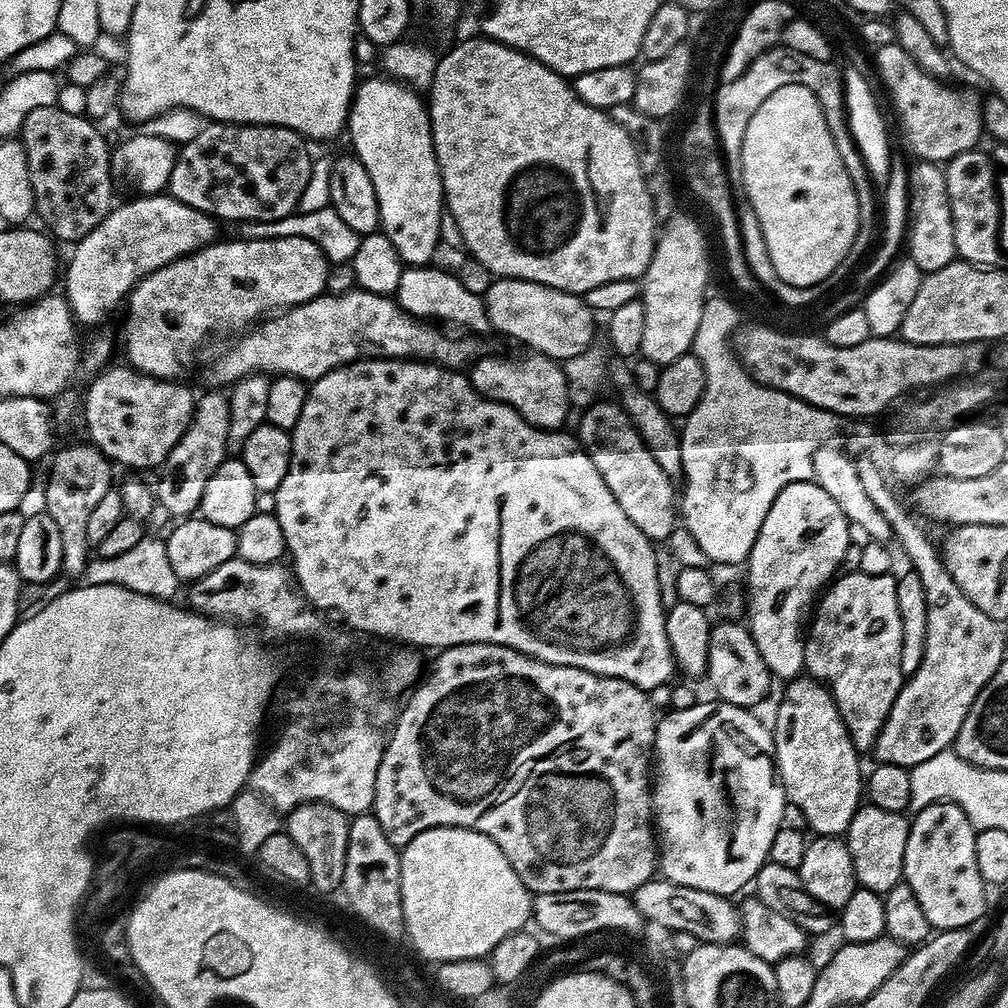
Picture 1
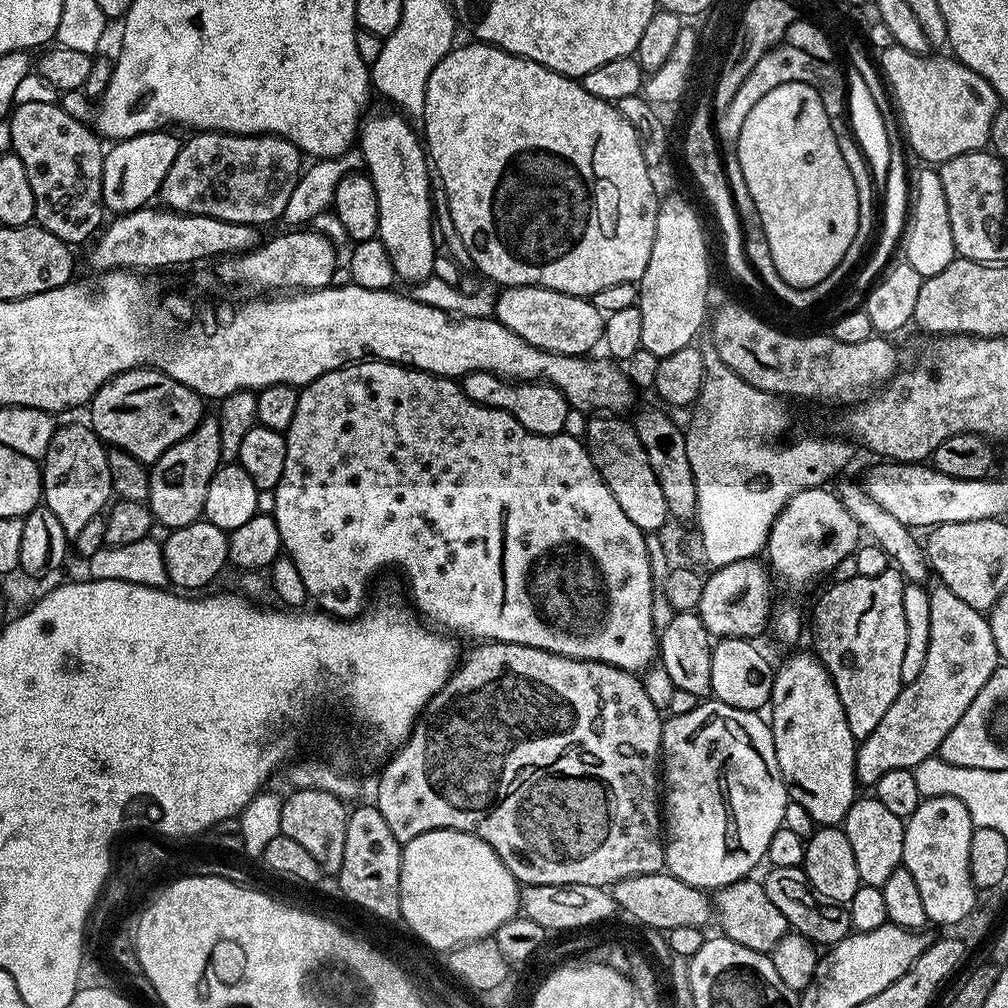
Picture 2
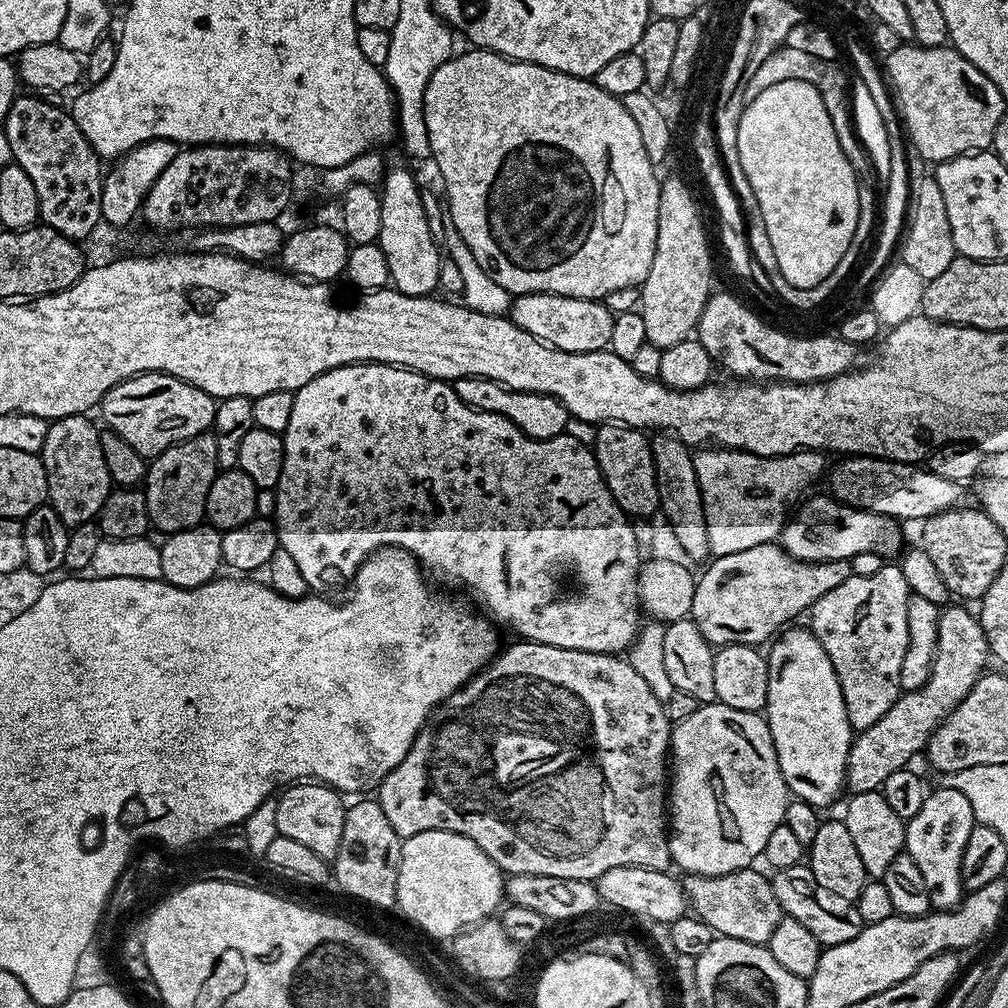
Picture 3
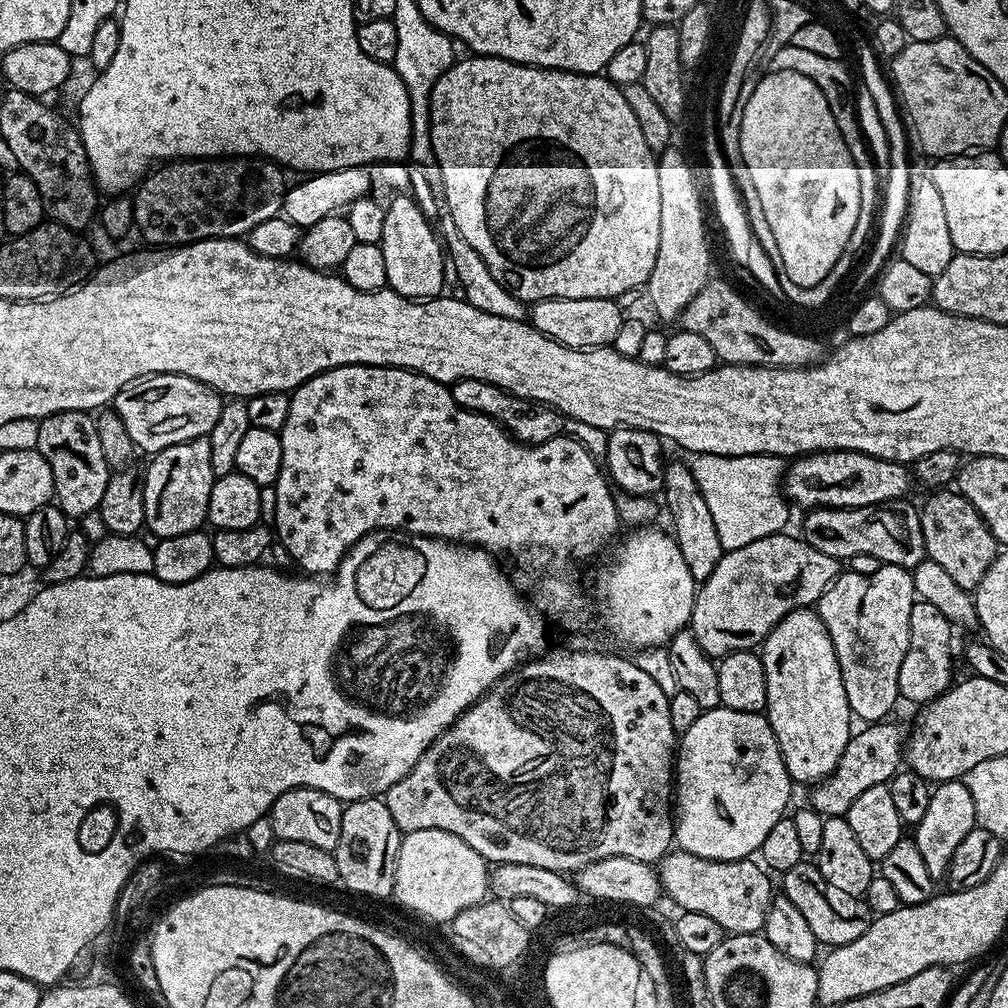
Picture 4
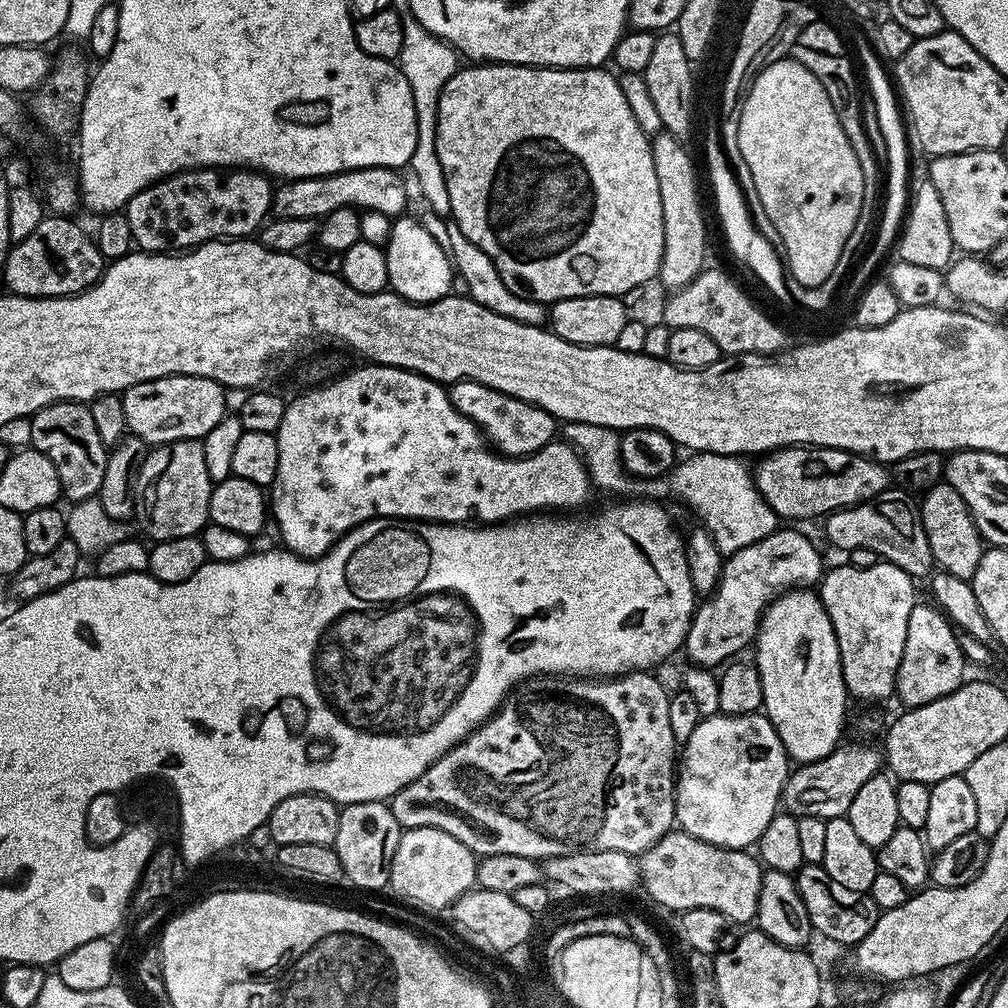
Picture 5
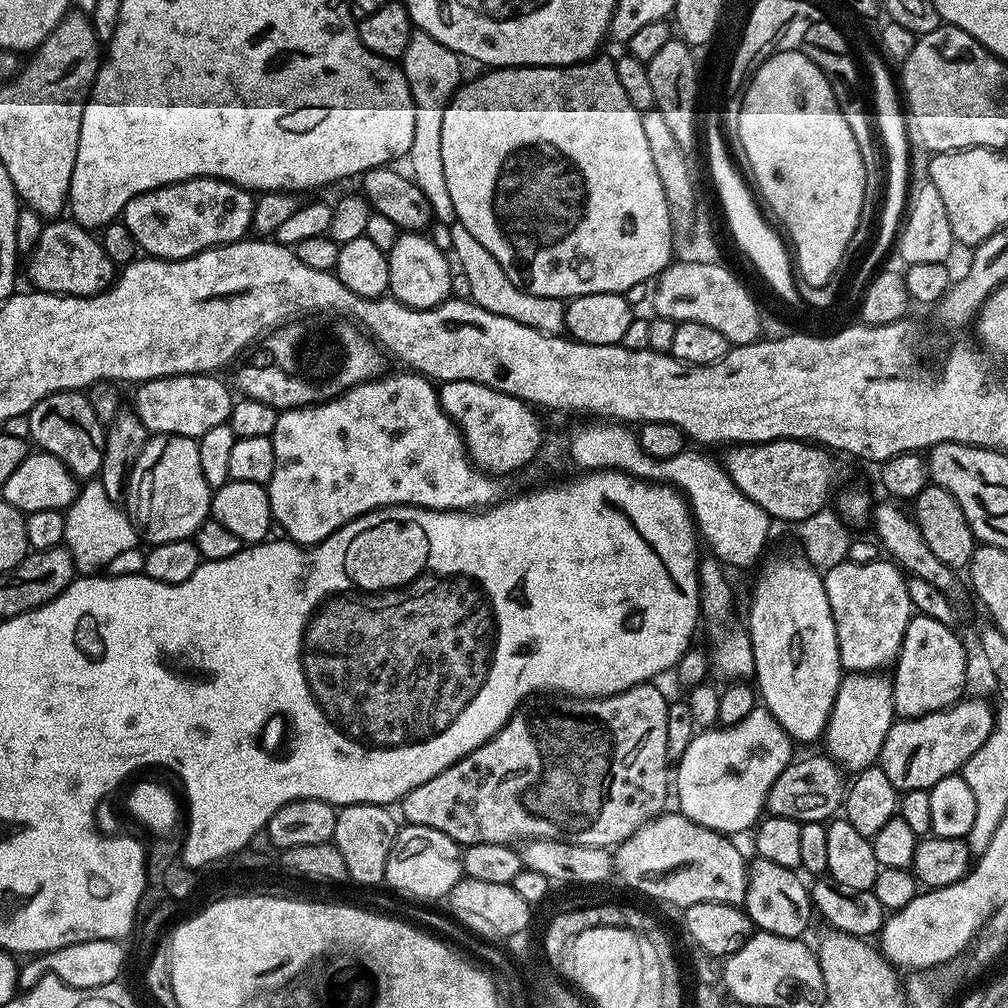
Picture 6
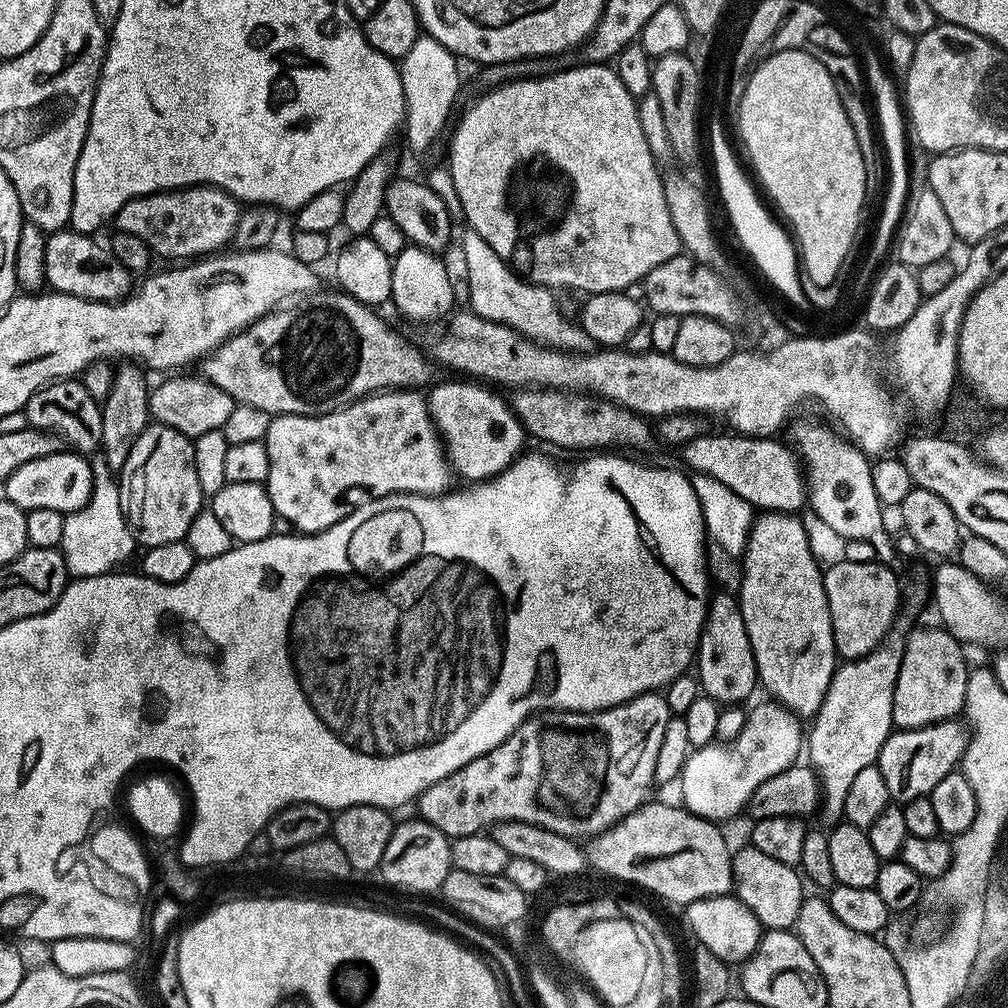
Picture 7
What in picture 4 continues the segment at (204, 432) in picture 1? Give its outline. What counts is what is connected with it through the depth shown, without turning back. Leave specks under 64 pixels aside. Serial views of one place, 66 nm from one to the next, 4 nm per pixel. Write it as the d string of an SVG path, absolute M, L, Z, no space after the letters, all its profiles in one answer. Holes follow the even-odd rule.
M206 438L187 440L163 448L149 460L148 469L142 472L147 531L165 540L203 529L208 519L210 490L217 477L210 466L210 442Z

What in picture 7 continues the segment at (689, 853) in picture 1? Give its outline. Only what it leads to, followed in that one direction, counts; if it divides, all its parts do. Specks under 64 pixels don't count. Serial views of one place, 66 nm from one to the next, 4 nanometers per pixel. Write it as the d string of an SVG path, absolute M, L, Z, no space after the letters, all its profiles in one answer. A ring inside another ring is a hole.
M767 702L760 704L756 709L751 709L746 718L746 726L742 726L742 734L728 744L713 742L704 748L697 748L688 755L688 761L680 772L682 782L683 807L701 816L703 820L725 822L731 816L743 813L748 807L748 800L766 782L766 778L774 778L774 774L782 774L791 764L797 763L802 756L802 728L800 732L801 717L794 715L783 704Z

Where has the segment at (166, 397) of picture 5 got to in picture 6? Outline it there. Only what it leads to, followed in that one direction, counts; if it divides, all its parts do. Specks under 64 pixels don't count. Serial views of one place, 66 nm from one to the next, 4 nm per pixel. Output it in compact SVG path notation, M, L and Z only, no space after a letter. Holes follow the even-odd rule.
M195 372L185 376L163 376L157 380L145 380L136 392L134 411L149 433L161 436L191 436L198 438L214 426L228 423L232 412L234 392L220 381L216 374Z

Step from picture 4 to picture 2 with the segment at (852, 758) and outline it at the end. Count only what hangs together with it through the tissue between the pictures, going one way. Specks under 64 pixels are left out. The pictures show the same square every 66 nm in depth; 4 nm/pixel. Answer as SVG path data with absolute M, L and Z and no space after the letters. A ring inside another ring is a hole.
M943 586L933 587L928 598L930 640L926 646L926 662L922 662L922 674L901 687L882 722L874 726L874 734L859 741L856 779L861 785L875 786L886 770L915 770L923 760L937 755L946 734L954 730L958 718L966 714L970 702L978 698L978 690L986 686L990 674L994 674L1001 663L985 613L974 610L974 606L966 606L962 598Z

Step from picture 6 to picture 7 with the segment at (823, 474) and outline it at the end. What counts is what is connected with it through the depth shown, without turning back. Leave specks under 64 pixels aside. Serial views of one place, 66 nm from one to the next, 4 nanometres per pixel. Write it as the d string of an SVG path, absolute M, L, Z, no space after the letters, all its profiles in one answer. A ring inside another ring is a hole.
M724 432L693 436L682 448L685 462L694 471L701 472L701 477L722 482L722 486L730 486L730 490L734 490L738 498L746 498L753 509L799 513L799 508L805 507L808 486L800 458L791 447L780 438Z

